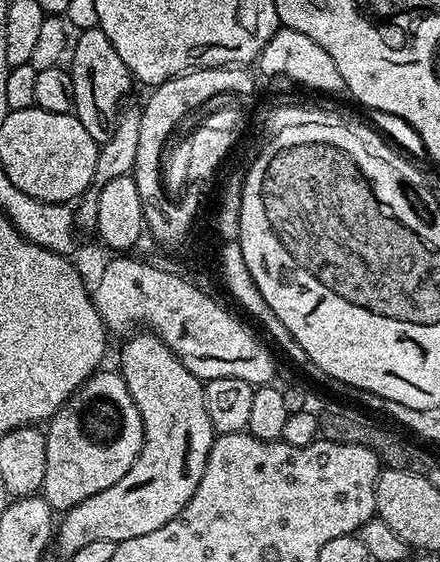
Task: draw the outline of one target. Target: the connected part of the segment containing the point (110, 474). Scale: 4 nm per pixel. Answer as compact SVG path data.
M99 370L75 390L66 399L66 405L45 425L46 449L48 450L48 466L44 470L44 482L41 495L45 496L50 507L65 510L84 502L84 498L92 498L92 494L100 494L100 490L108 490L112 482L120 482L124 474L136 462L142 449L142 419L140 410L136 410L136 402L128 392L124 378L117 371Z

